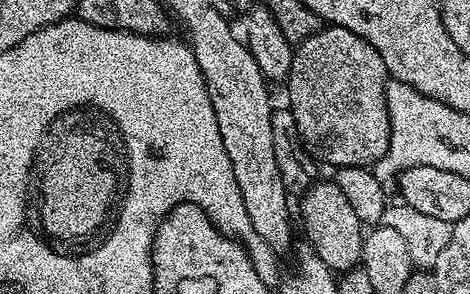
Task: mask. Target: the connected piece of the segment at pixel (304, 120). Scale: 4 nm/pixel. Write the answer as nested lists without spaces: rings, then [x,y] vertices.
[[[321,27],[320,31],[310,38],[295,45],[290,74],[286,81],[286,104],[294,114],[294,122],[303,147],[307,151],[309,148],[318,159],[332,164],[333,169],[375,165],[390,146],[390,118],[386,102],[389,79],[386,62],[382,62],[382,54],[378,54],[378,50],[370,46],[370,42],[345,28]]]

